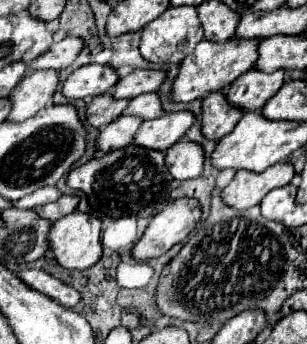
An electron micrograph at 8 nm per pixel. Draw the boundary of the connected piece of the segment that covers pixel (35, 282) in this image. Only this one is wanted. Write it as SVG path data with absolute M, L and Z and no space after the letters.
M22 270L18 276L30 288L34 288L34 290L38 290L38 292L54 298L56 302L60 302L60 304L64 304L68 308L74 308L82 300L82 296L80 296L78 290L74 290L70 284L64 284L62 280L50 276L44 270Z

